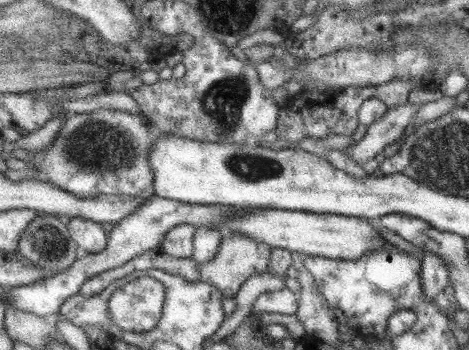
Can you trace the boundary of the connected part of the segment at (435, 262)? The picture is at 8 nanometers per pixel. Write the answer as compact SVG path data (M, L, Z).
M425 253L421 265L421 285L427 301L435 301L437 294L450 285L447 264L439 254Z

